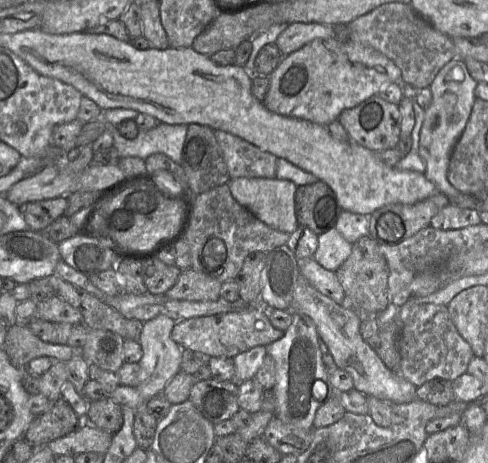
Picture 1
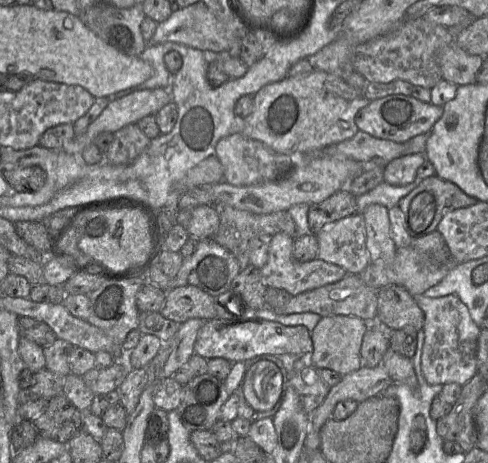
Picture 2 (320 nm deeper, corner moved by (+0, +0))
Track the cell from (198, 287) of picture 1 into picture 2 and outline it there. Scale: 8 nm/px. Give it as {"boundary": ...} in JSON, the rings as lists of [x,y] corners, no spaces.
{"boundary":[[[193,285],[171,288],[160,313],[179,324],[193,318],[213,320],[216,318],[214,297]]]}

